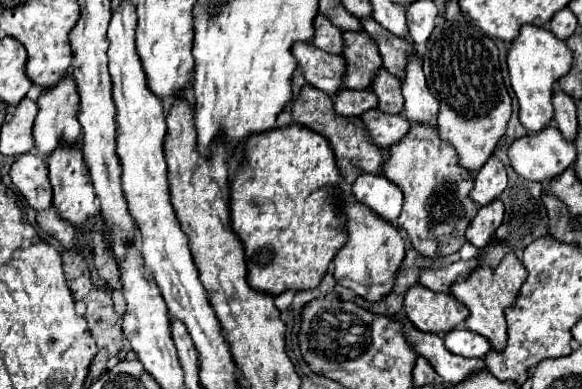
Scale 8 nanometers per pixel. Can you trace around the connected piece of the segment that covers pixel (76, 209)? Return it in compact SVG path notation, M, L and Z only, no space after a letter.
M75 145L75 149L55 149L55 153L51 153L47 165L49 165L49 179L51 179L51 185L53 185L53 207L73 227L81 227L87 217L97 213L95 191L93 191L93 185L91 185L89 169L83 161L81 147Z

